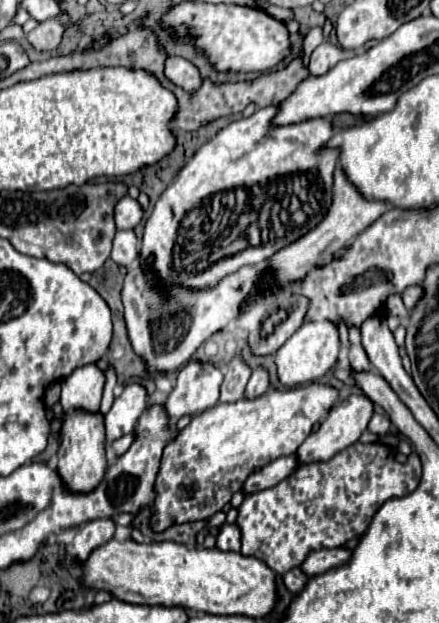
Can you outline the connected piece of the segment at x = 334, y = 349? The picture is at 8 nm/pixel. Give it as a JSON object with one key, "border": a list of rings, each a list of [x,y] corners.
{"border":[[[306,321],[276,353],[278,377],[286,387],[304,385],[320,379],[328,369],[334,367],[340,351],[340,333],[334,321]]]}

